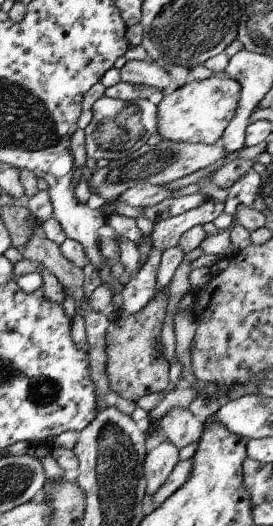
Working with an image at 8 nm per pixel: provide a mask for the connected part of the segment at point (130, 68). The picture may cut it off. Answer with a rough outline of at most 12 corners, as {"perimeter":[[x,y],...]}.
{"perimeter":[[129,60],[121,79],[163,91],[169,73],[158,62]]}

